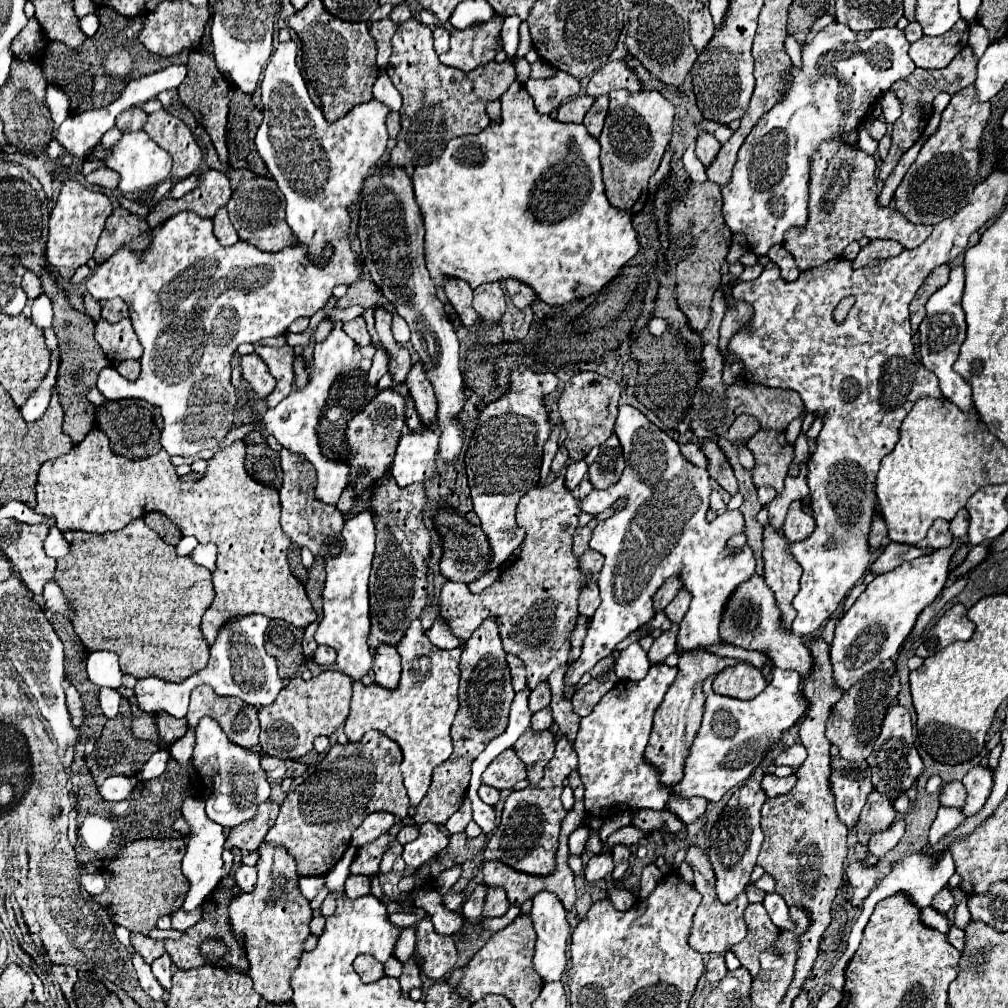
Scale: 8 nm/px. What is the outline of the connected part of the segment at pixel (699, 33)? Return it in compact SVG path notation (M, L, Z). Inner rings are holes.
M708 10L704 12L696 12L692 18L690 18L690 38L692 38L692 44L698 52L702 52L712 36L714 36L714 26L712 26L712 16Z

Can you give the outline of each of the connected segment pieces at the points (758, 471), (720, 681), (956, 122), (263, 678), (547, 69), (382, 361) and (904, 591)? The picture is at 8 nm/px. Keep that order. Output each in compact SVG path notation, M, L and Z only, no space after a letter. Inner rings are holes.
M760 430L748 442L748 448L756 460L754 484L758 480L758 486L772 486L778 494L782 494L784 478L794 458L794 450L788 446L784 434L776 430Z
M746 662L724 668L714 678L714 692L738 700L750 700L766 688L766 678L762 672Z
M966 86L956 92L942 112L938 130L926 140L916 162L906 172L904 180L894 192L896 210L912 224L938 224L962 210L980 182L980 142L982 132L992 112L990 102L976 100L976 88Z
M246 614L226 622L210 646L210 660L206 668L192 674L186 682L168 682L168 696L156 696L158 708L170 708L170 714L174 718L184 716L188 710L188 696L198 684L210 684L216 694L242 698L246 704L252 704L256 708L272 704L284 688L284 682L276 672L276 660L264 650L264 632L268 622L270 618L264 614Z
M538 60L532 64L532 76L534 78L548 78L548 76L554 76L554 72L556 72L554 66L546 64L544 60Z
M378 350L372 362L374 364L372 364L370 372L368 372L368 384L378 386L378 380L388 372L388 358L386 358L386 354L382 350Z
M954 538L946 548L938 548L932 554L904 562L898 568L876 576L858 596L854 606L838 620L836 636L830 644L830 660L834 666L834 680L842 690L848 690L868 672L900 652L900 646L914 628L918 614L940 596L948 580L952 554L962 544L960 538Z

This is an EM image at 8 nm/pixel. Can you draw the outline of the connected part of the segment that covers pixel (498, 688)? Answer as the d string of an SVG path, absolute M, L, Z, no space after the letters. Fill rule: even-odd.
M494 616L486 618L466 640L460 658L460 708L452 724L452 756L438 764L432 774L432 784L416 806L414 820L418 824L434 822L446 824L446 820L460 808L464 792L470 782L470 766L474 758L488 746L488 742L500 736L508 726L508 714L514 700L514 690L510 684L510 670L506 664L506 652L502 648L498 622Z

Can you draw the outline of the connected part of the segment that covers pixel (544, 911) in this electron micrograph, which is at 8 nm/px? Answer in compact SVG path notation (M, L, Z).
M544 890L533 897L530 917L534 922L534 930L536 930L536 948L534 948L534 956L532 956L534 970L538 972L538 976L544 982L556 982L562 978L562 974L568 968L566 950L568 950L570 924L566 920L566 910L562 908L562 902L558 900L558 896Z

